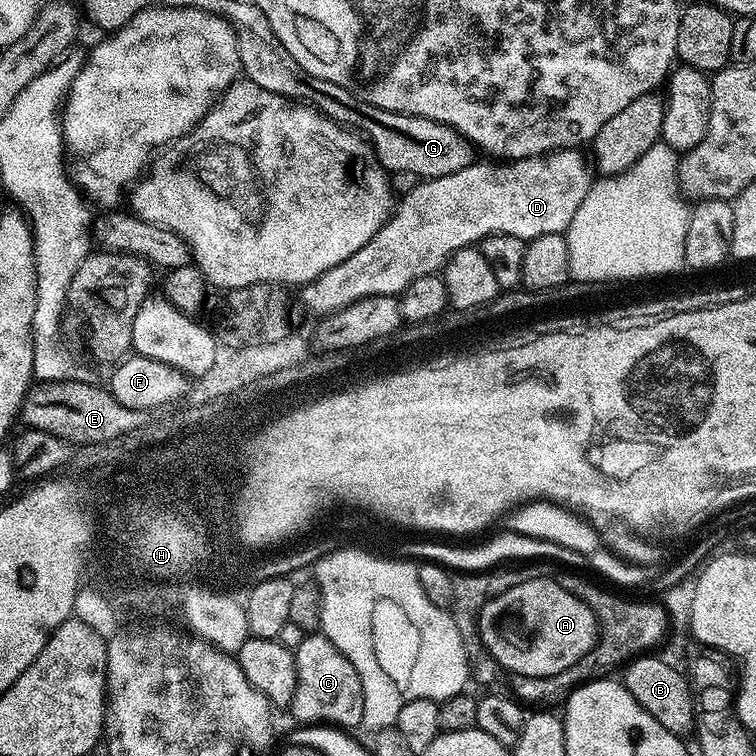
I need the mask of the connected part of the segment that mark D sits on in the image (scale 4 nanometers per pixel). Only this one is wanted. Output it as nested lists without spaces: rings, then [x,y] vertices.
[[[561,150],[526,160],[484,162],[488,164],[473,162],[442,178],[421,179],[399,197],[382,230],[378,230],[378,234],[374,234],[374,238],[370,238],[358,254],[350,254],[346,262],[338,262],[338,266],[326,270],[317,280],[303,285],[305,306],[317,312],[318,317],[325,318],[359,300],[396,296],[418,278],[439,273],[459,248],[479,245],[481,240],[494,234],[510,234],[527,242],[542,234],[567,233],[578,206],[582,206],[582,198],[586,198],[588,189],[594,183],[593,177],[588,177],[588,168],[580,154],[576,150]]]

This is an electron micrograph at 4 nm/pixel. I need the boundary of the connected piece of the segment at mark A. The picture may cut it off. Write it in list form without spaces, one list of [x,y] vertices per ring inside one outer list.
[[[534,578],[512,586],[480,608],[478,633],[485,650],[512,676],[550,676],[574,666],[596,645],[596,613],[586,601],[564,590],[554,578]]]

